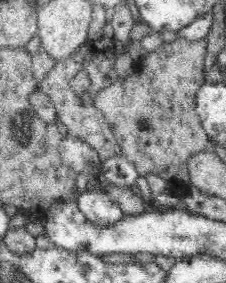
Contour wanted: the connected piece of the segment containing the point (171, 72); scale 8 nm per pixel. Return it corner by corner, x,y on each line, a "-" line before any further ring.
207,38
163,41
139,61
132,75
118,78
93,97
94,107
102,112
123,155
141,176
155,174
166,181
189,184
187,160
210,146
209,136
194,109
194,94
207,82
203,73
207,43

